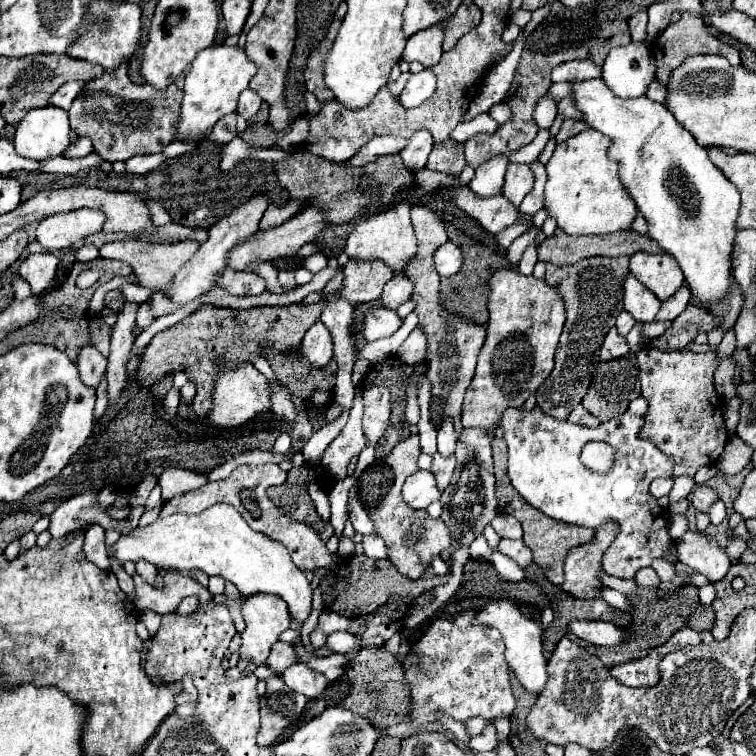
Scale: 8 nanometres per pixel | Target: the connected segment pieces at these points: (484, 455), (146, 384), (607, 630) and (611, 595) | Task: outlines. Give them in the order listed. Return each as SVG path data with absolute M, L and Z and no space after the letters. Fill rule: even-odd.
M465 428L457 440L455 456L445 458L439 452L435 452L431 472L435 474L437 486L445 490L441 496L441 504L443 504L441 518L445 524L449 524L453 532L453 546L469 546L475 540L475 536L481 534L483 528L497 514L495 476L493 476L493 460L491 460L491 434L485 432L483 428ZM455 456L457 456L457 466L455 466Z
M319 302L313 306L291 304L291 306L259 306L249 310L201 306L179 324L157 333L152 338L142 353L136 378L143 388L149 388L157 378L165 376L167 372L187 370L187 376L197 384L193 410L197 412L197 416L205 416L211 404L215 358L225 358L233 364L251 362L255 354L263 354L263 344L273 346L277 352L297 350L309 326L315 320L319 320L321 310L323 304Z
M573 620L569 624L569 632L591 642L597 646L607 646L607 644L619 644L623 640L623 634L617 626L609 622L593 622L593 620Z
M607 586L601 588L601 598L603 598L607 604L611 604L611 606L615 606L615 608L619 608L619 610L629 610L629 608L631 608L631 602L629 602L621 592L611 590L611 588L607 588Z

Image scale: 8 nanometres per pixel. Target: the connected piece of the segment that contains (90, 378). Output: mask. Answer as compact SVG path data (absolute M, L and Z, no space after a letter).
M83 346L77 354L77 368L79 368L83 384L97 388L103 372L107 368L107 358L103 358L101 352L97 352L97 348Z

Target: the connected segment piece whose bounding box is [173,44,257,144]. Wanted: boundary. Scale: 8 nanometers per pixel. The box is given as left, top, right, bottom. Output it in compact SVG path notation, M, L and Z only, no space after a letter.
M215 44L201 50L185 76L185 96L173 132L175 140L183 144L199 144L201 140L205 140L211 128L215 128L215 124L223 116L235 112L237 98L249 86L249 80L255 74L255 70L255 64L237 46L229 48L225 44Z

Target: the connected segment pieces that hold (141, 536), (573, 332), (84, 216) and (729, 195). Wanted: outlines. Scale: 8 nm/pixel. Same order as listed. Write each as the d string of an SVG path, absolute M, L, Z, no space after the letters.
M213 504L213 508L199 514L173 514L149 526L135 528L131 534L121 536L111 552L121 564L127 560L147 560L159 570L203 570L207 576L217 574L231 580L245 596L259 592L277 594L287 602L295 620L305 620L311 610L311 584L293 564L287 548L251 530L231 504Z
M587 258L571 266L547 264L545 282L555 286L565 300L567 322L557 346L555 368L549 380L537 390L537 406L559 420L565 420L569 412L585 396L593 368L599 362L599 348L605 334L615 326L617 314L623 310L623 282L629 274L629 258Z
M89 208L47 216L37 226L37 242L47 250L71 248L77 240L99 232L103 220L101 212Z
M603 78L593 80L573 80L569 98L573 100L575 108L583 114L583 122L599 130L601 134L609 136L609 158L619 164L619 180L635 200L637 210L647 220L649 236L659 242L659 246L671 254L685 274L685 282L693 292L695 304L707 308L711 302L721 300L729 288L729 274L731 274L731 248L735 242L735 220L739 212L739 192L737 188L721 174L721 170L709 160L707 148L699 146L693 136L669 114L669 110L641 96L637 100L617 98Z

